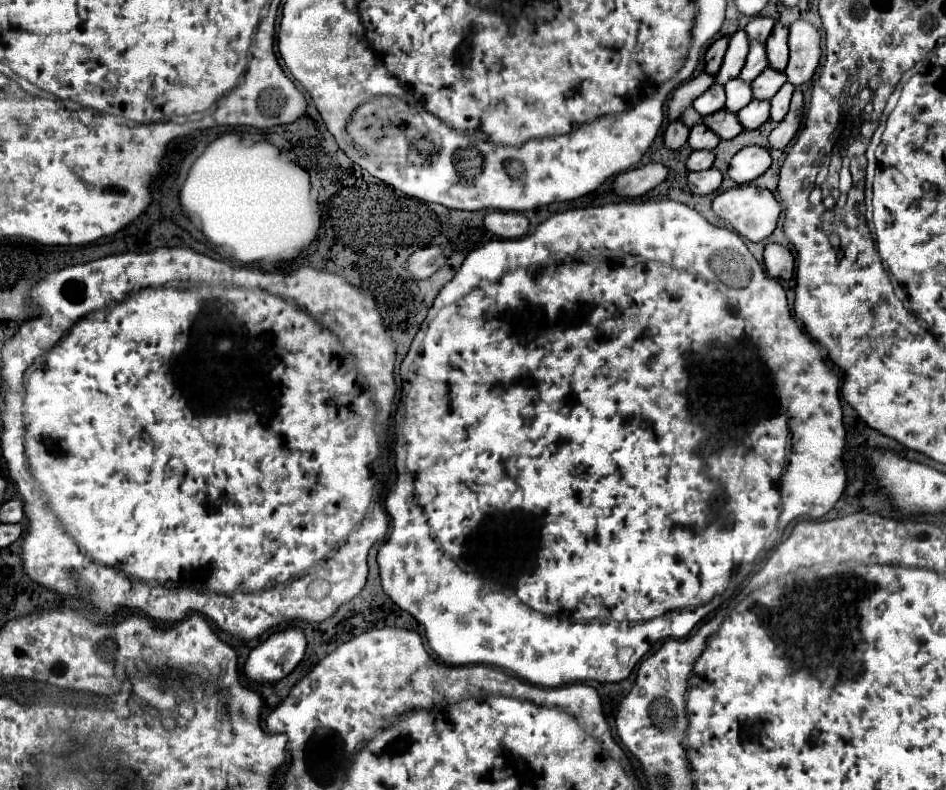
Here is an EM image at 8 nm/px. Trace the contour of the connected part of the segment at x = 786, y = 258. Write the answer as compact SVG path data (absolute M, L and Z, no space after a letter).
M769 244L765 248L765 268L775 280L791 280L795 270L793 254L781 244Z

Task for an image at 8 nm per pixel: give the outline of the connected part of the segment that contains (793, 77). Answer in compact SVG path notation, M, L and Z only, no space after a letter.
M795 22L789 28L787 80L793 86L809 82L821 60L821 36L809 22Z

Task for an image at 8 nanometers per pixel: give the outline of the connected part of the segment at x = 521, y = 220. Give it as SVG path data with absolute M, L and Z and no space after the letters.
M489 212L483 218L485 228L497 238L521 238L527 232L529 220L523 214L507 214L507 212Z

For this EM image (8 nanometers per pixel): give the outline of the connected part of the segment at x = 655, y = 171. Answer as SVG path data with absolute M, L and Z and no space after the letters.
M647 164L641 168L633 168L613 180L613 192L623 198L637 198L661 184L667 174L669 170L663 164Z

